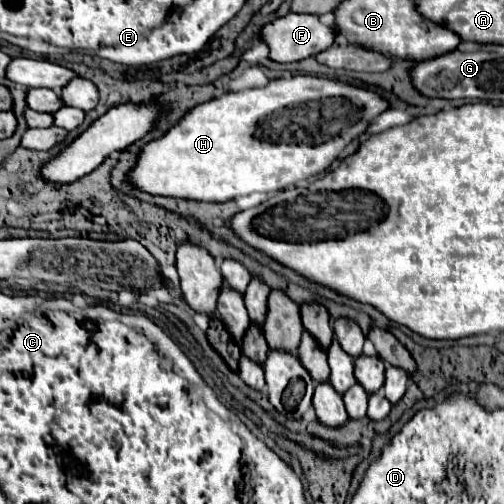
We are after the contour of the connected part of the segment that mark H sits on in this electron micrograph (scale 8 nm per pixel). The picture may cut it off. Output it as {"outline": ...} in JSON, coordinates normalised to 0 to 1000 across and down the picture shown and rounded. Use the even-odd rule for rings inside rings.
{"outline":[[[609,147],[538,159],[522,175],[450,183],[435,194],[387,210],[327,270],[296,282],[284,294],[276,321],[260,341],[260,361],[276,377],[288,377],[296,385],[379,393],[403,401],[450,401],[462,397],[466,389],[490,389],[502,381],[546,381],[558,373],[565,377],[585,361],[613,357],[617,349],[649,341],[653,329],[677,310],[681,294],[716,266],[724,266],[740,234],[764,222],[768,214],[772,206],[752,198],[748,183],[681,167],[673,159],[629,155]]]}

